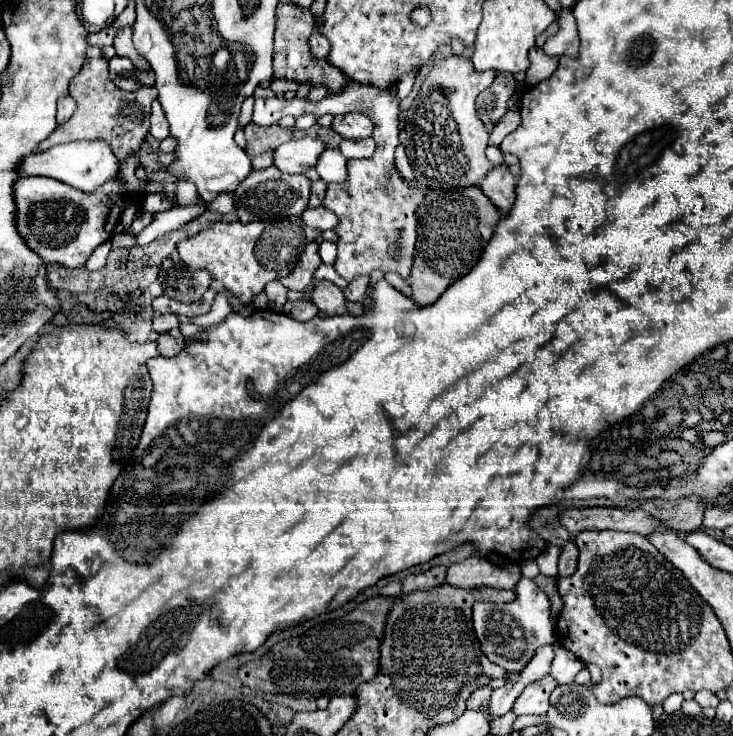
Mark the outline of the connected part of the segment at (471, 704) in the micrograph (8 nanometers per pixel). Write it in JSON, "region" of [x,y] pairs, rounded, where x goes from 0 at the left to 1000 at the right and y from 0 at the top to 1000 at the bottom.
{"region":[[[658,932],[641,943],[641,948],[636,951],[636,962],[644,965],[653,965],[660,957],[663,957],[663,948],[668,946],[671,935],[668,932]]]}

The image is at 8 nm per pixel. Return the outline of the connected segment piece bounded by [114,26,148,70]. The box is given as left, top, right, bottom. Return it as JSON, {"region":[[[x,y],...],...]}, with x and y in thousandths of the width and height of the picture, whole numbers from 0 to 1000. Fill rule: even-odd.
{"region":[[[169,35],[161,41],[158,52],[156,52],[156,65],[158,65],[158,73],[161,76],[172,76],[183,84],[183,90],[188,90],[191,95],[199,95],[202,92],[202,84],[186,73],[183,68],[183,60],[180,60],[180,38],[177,35]]]}

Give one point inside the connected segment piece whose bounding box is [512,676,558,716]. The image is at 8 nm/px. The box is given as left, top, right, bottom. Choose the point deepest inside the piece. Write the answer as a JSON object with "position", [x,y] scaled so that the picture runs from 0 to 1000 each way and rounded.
{"position":[729,951]}

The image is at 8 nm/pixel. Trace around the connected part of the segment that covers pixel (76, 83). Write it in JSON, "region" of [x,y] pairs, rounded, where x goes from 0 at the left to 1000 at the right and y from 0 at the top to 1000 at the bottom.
{"region":[[[123,63],[117,76],[117,90],[98,109],[98,130],[106,141],[104,155],[95,166],[76,171],[76,177],[55,193],[52,204],[65,204],[76,196],[104,193],[104,190],[139,190],[145,193],[164,223],[169,223],[177,212],[191,207],[196,188],[205,179],[205,141],[216,133],[216,122],[210,117],[191,120],[186,125],[172,125],[156,117],[147,103],[147,92],[142,90],[142,79],[134,65]]]}

